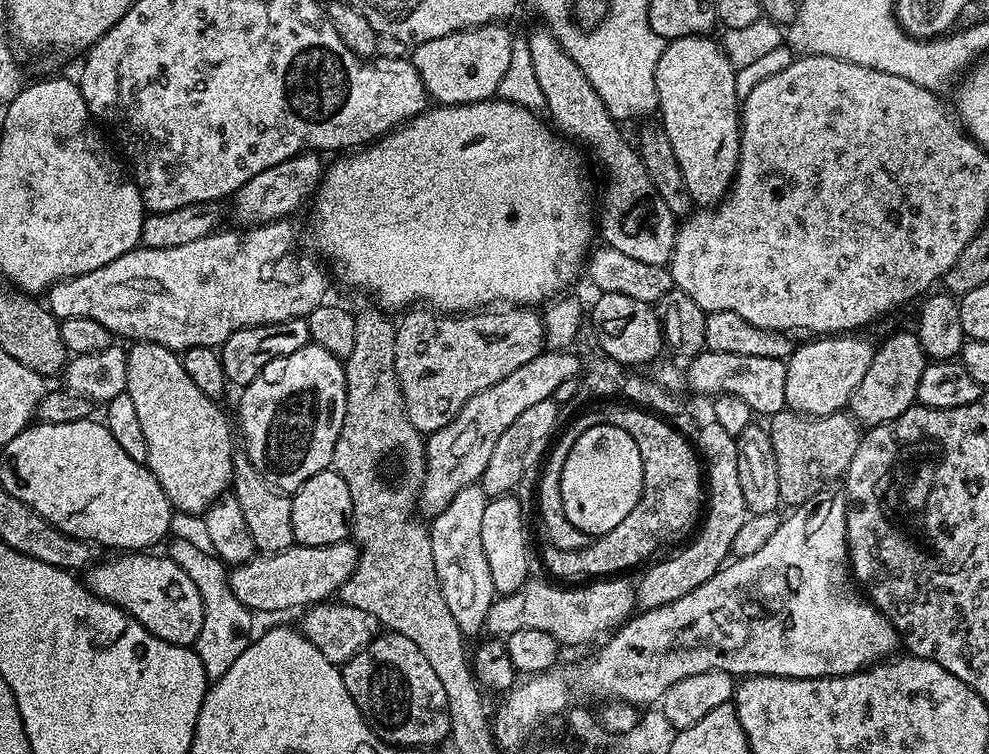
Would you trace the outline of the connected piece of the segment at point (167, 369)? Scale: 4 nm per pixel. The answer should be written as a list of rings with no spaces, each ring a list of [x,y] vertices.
[[[136,342],[127,349],[128,365],[126,366],[126,386],[130,399],[133,400],[134,406],[138,413],[138,419],[142,425],[142,435],[146,438],[146,446],[148,447],[148,469],[154,474],[154,478],[158,482],[158,486],[162,486],[162,490],[166,494],[166,498],[170,501],[173,509],[178,512],[189,512],[195,516],[201,515],[208,511],[208,507],[221,496],[225,495],[232,488],[232,469],[234,467],[234,455],[232,456],[232,432],[234,436],[234,428],[228,425],[228,420],[224,417],[224,412],[219,407],[217,401],[212,400],[206,394],[202,394],[202,390],[198,390],[198,386],[194,386],[194,382],[190,379],[190,374],[186,374],[183,359],[177,353],[172,352],[166,346],[158,346],[157,344],[146,344]]]

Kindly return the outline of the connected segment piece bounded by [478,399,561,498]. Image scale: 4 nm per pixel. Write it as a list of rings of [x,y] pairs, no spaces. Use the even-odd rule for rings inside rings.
[[[551,399],[530,406],[523,414],[518,414],[518,418],[514,418],[514,423],[506,429],[506,434],[498,438],[494,445],[494,454],[490,454],[490,462],[486,462],[486,470],[478,481],[485,496],[506,496],[517,491],[516,487],[519,486],[524,472],[529,470],[530,464],[539,465],[542,457],[549,451],[557,431],[556,419],[560,412],[561,409]]]

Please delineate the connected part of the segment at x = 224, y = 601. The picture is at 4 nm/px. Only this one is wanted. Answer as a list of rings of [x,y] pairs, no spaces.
[[[172,538],[167,541],[166,555],[170,557],[186,574],[190,574],[190,582],[198,586],[202,594],[202,606],[204,617],[202,618],[202,630],[198,630],[198,638],[194,645],[198,658],[202,662],[202,670],[206,670],[209,681],[216,681],[238,662],[242,650],[246,650],[254,639],[252,632],[252,619],[254,613],[247,608],[234,594],[234,590],[228,581],[230,572],[223,560],[215,554],[205,554],[203,550],[197,550],[191,542],[185,542],[183,538]]]

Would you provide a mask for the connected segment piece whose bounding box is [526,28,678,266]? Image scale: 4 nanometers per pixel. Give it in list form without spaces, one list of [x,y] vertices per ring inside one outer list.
[[[546,28],[534,31],[526,38],[530,50],[531,66],[536,81],[543,92],[545,109],[550,112],[553,127],[565,137],[572,136],[589,144],[596,151],[596,160],[604,167],[608,185],[600,200],[598,196],[598,236],[607,247],[619,250],[638,262],[650,262],[650,266],[667,265],[672,258],[677,217],[662,202],[654,182],[646,174],[639,151],[628,145],[620,132],[619,123],[606,110],[597,91],[573,59],[565,54],[564,48]]]

